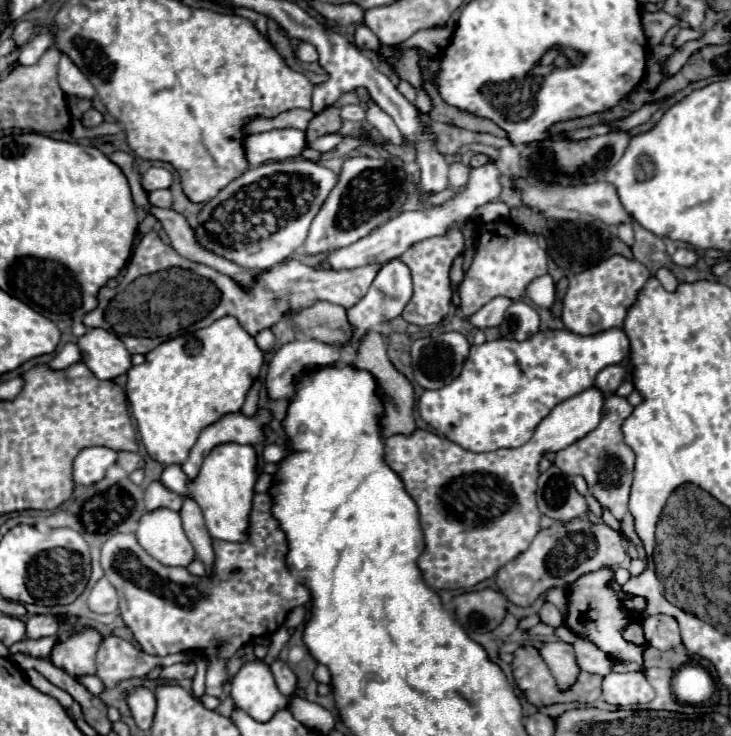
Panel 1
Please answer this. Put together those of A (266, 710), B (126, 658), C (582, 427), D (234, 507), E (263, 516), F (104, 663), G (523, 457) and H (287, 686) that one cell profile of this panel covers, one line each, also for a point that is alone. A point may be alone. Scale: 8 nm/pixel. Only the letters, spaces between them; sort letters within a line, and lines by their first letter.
A
B F
C G
D
E
H

